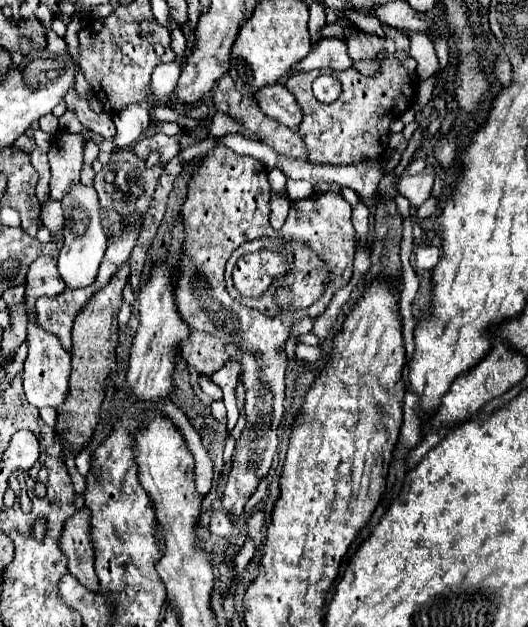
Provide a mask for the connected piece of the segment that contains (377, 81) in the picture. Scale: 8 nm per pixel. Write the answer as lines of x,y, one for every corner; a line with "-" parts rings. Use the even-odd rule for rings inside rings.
382,24
386,30
386,38
378,38
376,34
368,34
362,30
354,30
344,34
344,42
348,46
348,56
358,62
362,58
376,58
380,52
386,52
386,58
380,64
380,72
376,76
362,76
354,66
344,72
332,71
332,76
342,80
342,94
332,104
314,104
312,82
317,78
314,71
294,72
286,78
284,86
296,96
298,104
304,110
304,120
298,128
306,146
308,158
314,164
358,164
366,160
374,160
382,156
388,148
388,134
392,120
400,118
408,106
416,100
418,76
416,76
416,60
408,58
406,62
396,62
394,52
398,48
410,48
410,38
406,32
396,30
392,26

